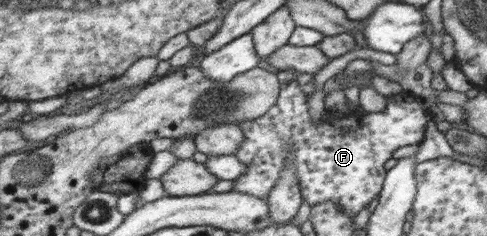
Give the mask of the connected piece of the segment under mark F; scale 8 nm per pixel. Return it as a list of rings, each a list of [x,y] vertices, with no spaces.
[[[290,80],[289,82],[280,83],[280,85],[281,91],[277,101],[264,115],[261,115],[261,118],[257,117],[253,120],[241,120],[241,125],[239,125],[241,131],[243,131],[243,140],[241,140],[241,146],[235,150],[234,156],[239,159],[243,165],[245,165],[245,174],[239,174],[239,177],[233,180],[232,190],[237,191],[237,193],[255,195],[255,197],[259,197],[259,199],[266,199],[269,195],[269,191],[275,187],[275,183],[277,179],[279,179],[281,171],[285,169],[285,155],[293,155],[293,167],[295,167],[295,173],[297,173],[297,179],[299,179],[300,194],[302,195],[302,198],[305,199],[305,201],[307,201],[307,203],[309,203],[311,206],[317,205],[317,203],[323,203],[325,201],[333,201],[333,203],[337,203],[337,205],[341,207],[341,211],[345,211],[347,215],[351,215],[351,217],[354,218],[359,211],[361,211],[361,209],[365,209],[365,207],[368,207],[369,203],[371,203],[373,199],[377,199],[377,197],[379,197],[383,187],[385,175],[387,175],[385,163],[387,163],[387,161],[393,157],[393,151],[397,151],[399,147],[405,147],[405,145],[415,145],[423,141],[427,124],[432,118],[430,111],[423,109],[419,102],[415,100],[413,93],[408,91],[407,95],[395,94],[395,97],[389,96],[386,107],[377,113],[362,111],[361,115],[358,117],[353,117],[353,115],[349,115],[349,117],[339,117],[334,113],[325,111],[321,120],[317,121],[317,123],[313,123],[313,119],[311,119],[311,113],[309,113],[309,105],[307,104],[308,95],[305,94],[303,89],[301,89],[299,83],[296,80]]]

